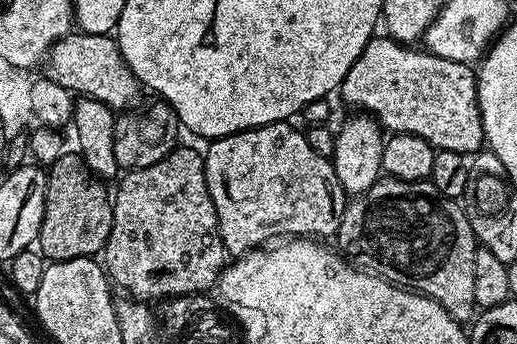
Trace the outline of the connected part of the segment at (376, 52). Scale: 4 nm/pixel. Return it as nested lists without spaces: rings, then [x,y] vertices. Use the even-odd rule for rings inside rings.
[[[378,34],[374,39],[368,42],[368,46],[364,46],[364,50],[360,54],[360,58],[356,58],[356,62],[352,62],[352,70],[348,70],[348,74],[344,78],[340,89],[340,97],[346,104],[351,104],[351,109],[361,110],[363,113],[369,114],[382,125],[387,133],[393,134],[396,132],[407,132],[408,134],[416,134],[420,138],[427,140],[435,150],[452,150],[463,154],[474,154],[483,147],[486,135],[482,129],[482,115],[478,109],[478,78],[475,69],[468,64],[460,62],[452,62],[448,58],[440,58],[433,56],[429,50],[421,50],[417,52],[417,47],[407,46],[398,43],[397,40],[391,40],[389,35]]]

